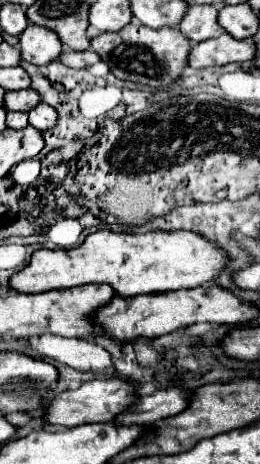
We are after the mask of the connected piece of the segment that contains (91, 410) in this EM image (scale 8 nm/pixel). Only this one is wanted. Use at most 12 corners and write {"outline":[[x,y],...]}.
{"outline":[[86,381],[54,395],[44,421],[110,423],[132,405],[132,385]]}

